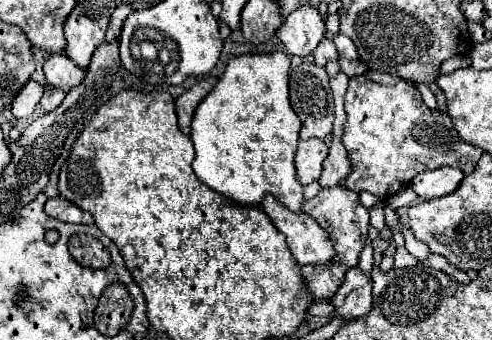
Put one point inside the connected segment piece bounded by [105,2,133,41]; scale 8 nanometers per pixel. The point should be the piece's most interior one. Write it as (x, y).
(119, 15)

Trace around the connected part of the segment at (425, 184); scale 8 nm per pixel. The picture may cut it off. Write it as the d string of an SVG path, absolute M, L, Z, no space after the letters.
M439 167L439 169L433 169L433 171L419 173L411 181L411 187L419 197L435 199L435 197L443 197L443 195L449 195L451 191L455 191L459 187L461 179L463 179L461 169Z

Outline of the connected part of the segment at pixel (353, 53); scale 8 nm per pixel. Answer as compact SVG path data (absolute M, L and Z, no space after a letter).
M337 33L333 43L337 45L337 51L339 51L341 59L349 59L349 61L357 61L359 59L357 57L357 49L355 49L355 45L353 45L353 41L349 37L343 37L341 33Z

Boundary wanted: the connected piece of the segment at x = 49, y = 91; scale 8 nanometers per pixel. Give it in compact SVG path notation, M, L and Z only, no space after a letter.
M47 87L47 89L45 89L45 95L41 97L41 107L49 113L49 111L53 111L53 109L63 101L63 97L65 97L63 91L59 91L59 89L55 89L55 87Z

